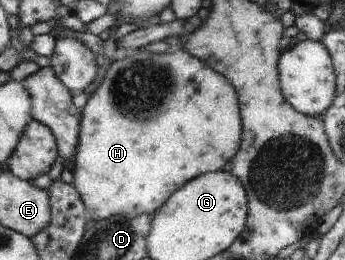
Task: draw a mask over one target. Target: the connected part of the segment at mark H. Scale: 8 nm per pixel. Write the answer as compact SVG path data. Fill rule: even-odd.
M177 48L165 54L138 50L132 56L110 64L106 71L104 80L84 104L79 121L78 147L70 171L71 185L89 215L89 224L113 217L126 219L141 213L152 214L176 188L180 188L180 184L186 184L200 174L220 170L238 151L241 121L234 88L224 76L188 52Z

